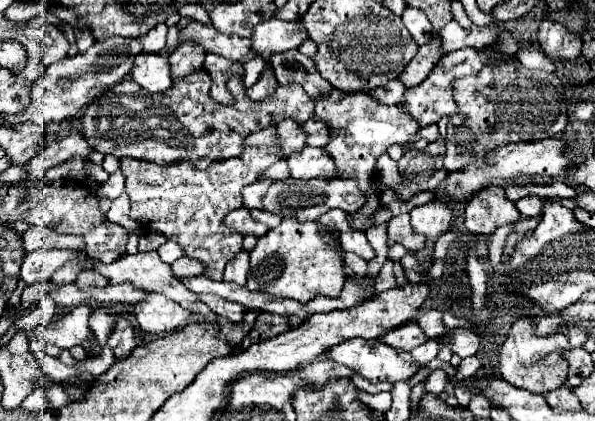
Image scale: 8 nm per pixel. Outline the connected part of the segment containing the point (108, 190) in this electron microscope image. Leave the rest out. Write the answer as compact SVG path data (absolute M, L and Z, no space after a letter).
M120 171L112 173L110 179L108 179L104 185L100 185L96 191L98 198L102 199L102 197L106 197L106 199L110 199L110 201L116 199L116 197L120 197L122 193L124 193L124 177L122 177Z

